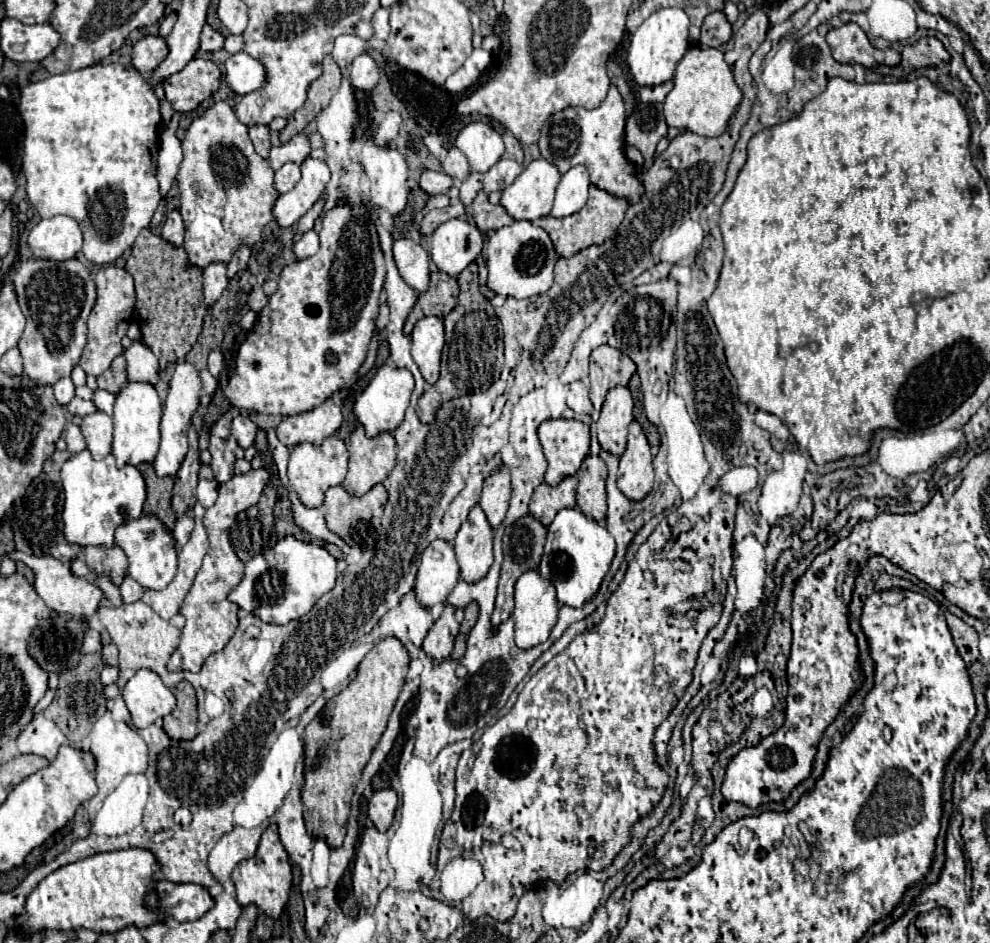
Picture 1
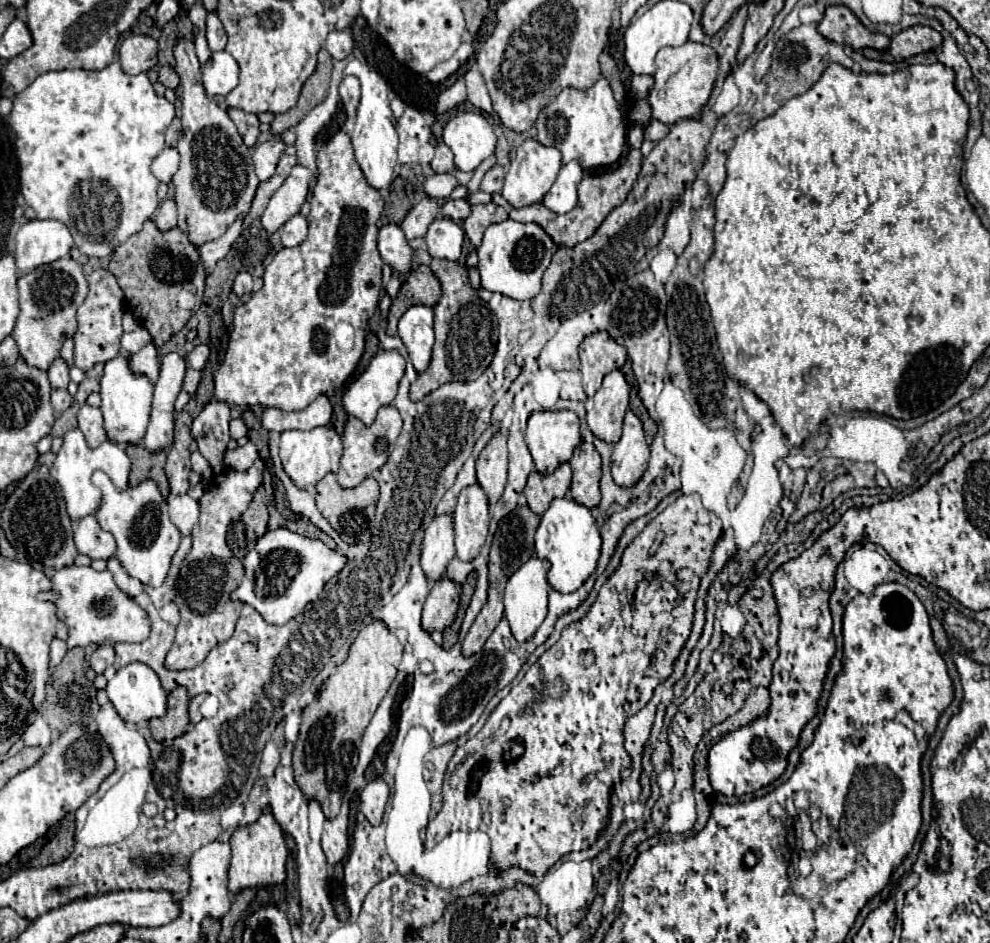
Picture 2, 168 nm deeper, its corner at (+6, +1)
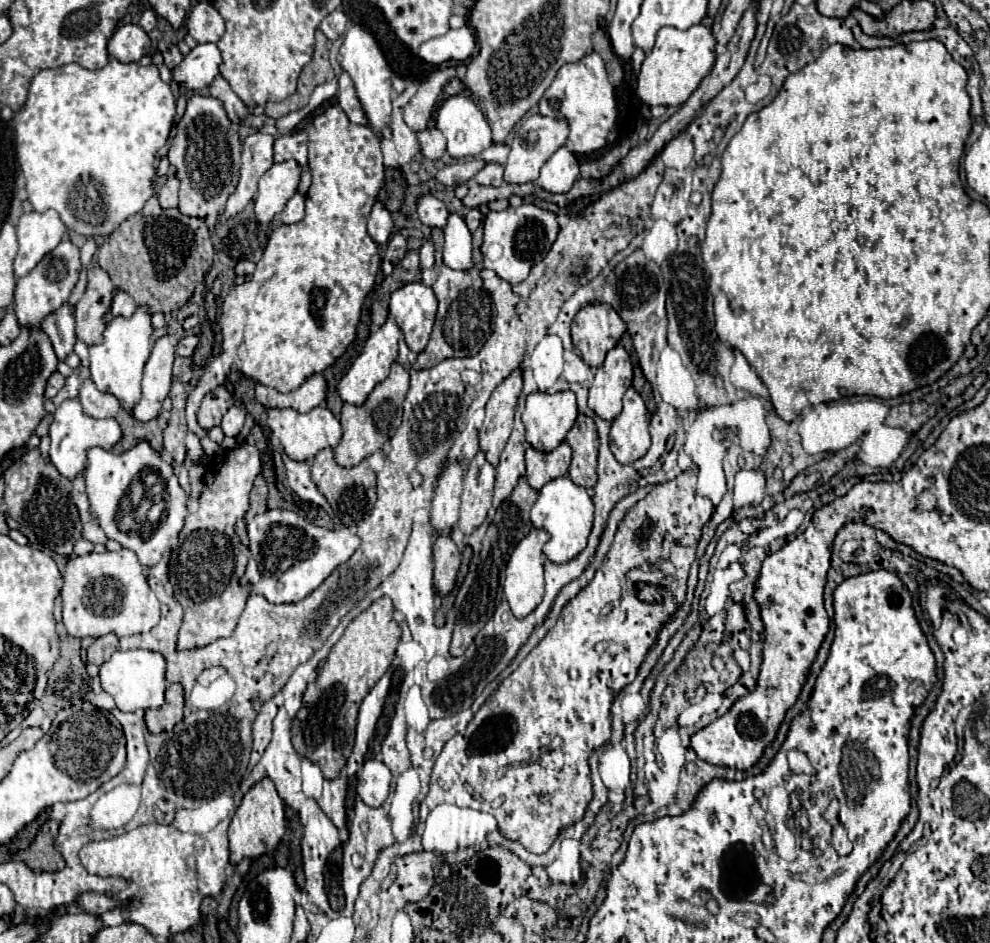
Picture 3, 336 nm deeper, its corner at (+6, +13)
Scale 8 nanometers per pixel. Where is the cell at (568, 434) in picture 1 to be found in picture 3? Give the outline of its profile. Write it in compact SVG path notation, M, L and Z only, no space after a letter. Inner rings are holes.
M534 392L526 398L526 408L522 412L526 440L540 452L552 452L566 438L576 416L574 392Z

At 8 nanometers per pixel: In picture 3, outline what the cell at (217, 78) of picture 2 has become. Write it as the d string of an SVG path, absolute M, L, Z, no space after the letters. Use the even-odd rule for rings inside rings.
M200 44L190 50L176 68L172 68L172 80L178 86L184 84L190 92L200 92L220 74L220 62L222 56L216 44Z

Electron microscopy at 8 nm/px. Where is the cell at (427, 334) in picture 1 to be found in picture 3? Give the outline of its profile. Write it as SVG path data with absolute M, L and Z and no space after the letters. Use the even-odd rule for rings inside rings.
M422 282L404 284L392 292L390 316L400 326L404 340L412 352L422 352L428 344L434 316L436 316L436 296L432 288Z

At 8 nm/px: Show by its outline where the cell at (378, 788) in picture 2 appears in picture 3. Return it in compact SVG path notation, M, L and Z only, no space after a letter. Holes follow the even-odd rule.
M376 758L366 760L364 766L358 770L356 792L368 806L376 808L388 798L390 780L392 780L392 774L384 762Z

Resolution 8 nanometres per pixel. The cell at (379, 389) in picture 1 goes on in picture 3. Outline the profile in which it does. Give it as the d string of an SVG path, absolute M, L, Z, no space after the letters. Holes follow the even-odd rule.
M390 316L386 318L386 322L376 332L370 334L370 338L366 340L360 356L352 362L352 366L348 368L344 378L338 382L338 394L340 394L340 398L344 402L354 404L354 406L362 406L366 396L372 392L372 388L388 376L390 364L398 358L398 338L400 336L402 336L402 332L400 332L400 328L396 326L396 322Z

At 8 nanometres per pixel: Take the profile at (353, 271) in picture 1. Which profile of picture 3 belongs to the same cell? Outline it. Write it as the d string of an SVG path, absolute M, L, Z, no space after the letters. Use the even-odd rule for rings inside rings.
M328 108L316 116L308 128L308 156L312 184L306 194L306 216L296 224L284 224L272 232L256 272L252 278L240 286L234 286L222 304L220 328L222 328L222 354L204 366L204 374L198 384L188 392L186 400L186 422L188 430L202 438L204 452L214 458L220 450L212 442L204 428L192 420L198 414L202 398L224 384L224 376L232 368L240 370L244 376L278 388L280 392L290 392L314 372L324 372L354 340L356 326L360 320L360 308L364 298L374 286L376 272L380 268L380 254L376 242L366 232L366 220L374 206L374 200L384 186L384 166L380 140L370 130L370 126L356 126L346 120L342 108Z

